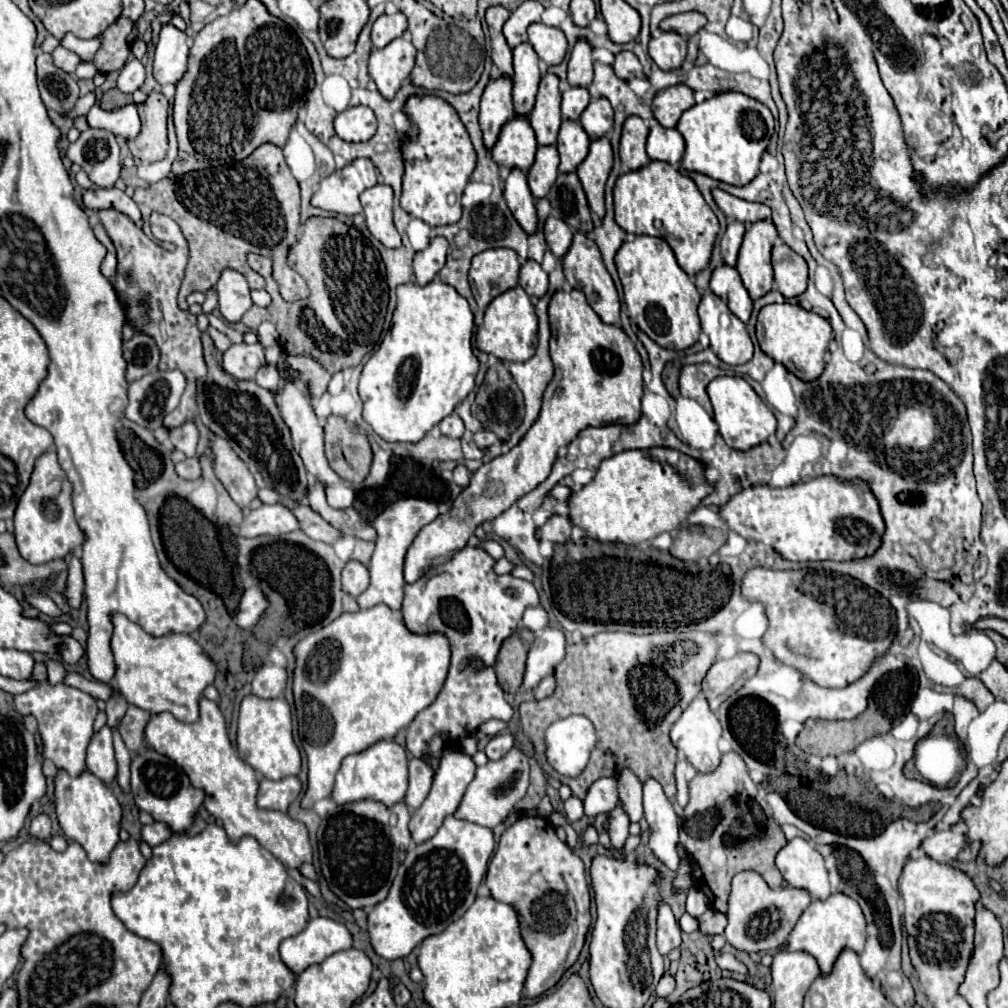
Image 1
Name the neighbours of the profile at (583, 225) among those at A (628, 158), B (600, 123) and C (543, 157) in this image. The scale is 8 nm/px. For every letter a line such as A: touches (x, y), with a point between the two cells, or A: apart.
A: apart
B: apart
C: touches (552, 185)

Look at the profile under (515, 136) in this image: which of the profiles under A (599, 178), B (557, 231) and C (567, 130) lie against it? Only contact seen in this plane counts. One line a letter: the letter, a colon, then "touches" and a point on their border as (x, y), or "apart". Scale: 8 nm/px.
A: apart
B: apart
C: apart

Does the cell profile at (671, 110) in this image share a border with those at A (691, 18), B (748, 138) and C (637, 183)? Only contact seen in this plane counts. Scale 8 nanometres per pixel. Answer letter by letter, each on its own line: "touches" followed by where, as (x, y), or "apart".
A: apart
B: touches (683, 112)
C: apart

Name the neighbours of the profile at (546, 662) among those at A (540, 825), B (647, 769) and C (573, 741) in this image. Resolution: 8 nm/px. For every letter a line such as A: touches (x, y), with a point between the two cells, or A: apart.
A: apart
B: touches (556, 665)
C: apart

